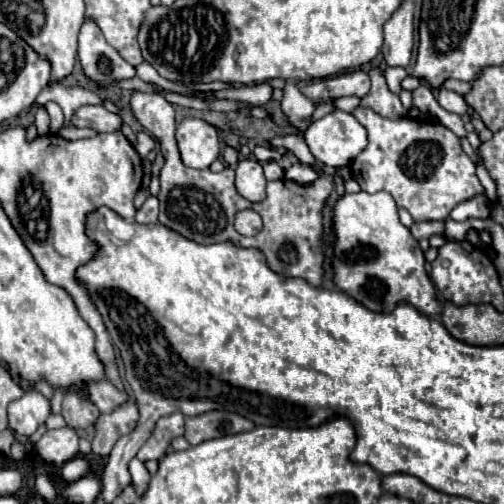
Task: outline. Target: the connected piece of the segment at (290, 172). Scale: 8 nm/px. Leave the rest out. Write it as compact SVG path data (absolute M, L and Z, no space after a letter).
M293 164L285 170L285 178L287 180L295 180L297 184L311 184L311 180L315 180L319 174L315 172L313 166L309 164Z

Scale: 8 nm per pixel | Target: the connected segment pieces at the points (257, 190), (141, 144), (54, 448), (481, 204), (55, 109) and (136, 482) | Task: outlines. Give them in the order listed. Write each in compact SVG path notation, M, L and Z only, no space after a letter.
M241 160L239 166L237 166L237 180L235 180L235 186L237 186L237 192L251 200L251 202L259 202L263 200L265 196L265 175L263 168L257 160Z
M139 132L139 134L137 134L137 146L135 146L135 150L145 158L153 148L155 148L153 138L151 138L147 132Z
M71 426L47 430L37 442L37 452L43 460L53 464L65 464L79 454L79 434Z
M479 194L463 204L459 204L453 212L451 212L451 218L455 222L465 222L469 218L479 218L479 220L487 220L491 216L489 212L489 198L485 194Z
M49 102L49 104L47 104L47 112L49 112L50 117L50 133L57 134L58 130L64 124L63 111L55 102Z
M133 458L133 460L129 462L129 472L131 472L131 476L133 476L131 484L133 484L135 492L137 492L139 496L145 494L145 490L147 490L147 486L149 486L149 480L151 480L151 474L149 474L149 470L145 468L145 464L143 464L139 458Z

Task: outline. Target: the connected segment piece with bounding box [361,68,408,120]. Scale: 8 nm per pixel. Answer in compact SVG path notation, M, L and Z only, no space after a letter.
M373 68L369 76L371 76L371 92L361 100L361 106L371 108L373 112L391 120L406 116L408 111L401 104L399 96L389 92L379 68Z

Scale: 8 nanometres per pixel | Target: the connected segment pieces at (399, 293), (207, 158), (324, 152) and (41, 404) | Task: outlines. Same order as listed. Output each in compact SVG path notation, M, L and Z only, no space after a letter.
M357 192L337 198L333 206L333 282L355 302L373 312L391 312L399 302L415 306L425 316L439 316L443 302L425 272L423 252L409 228L399 222L397 204L389 192Z
M183 118L177 126L181 160L189 168L209 168L219 156L219 136L215 126L201 118Z
M335 108L333 112L323 116L321 120L311 122L307 126L307 130L303 132L303 138L305 138L311 154L315 156L315 160L323 162L325 166L333 166L333 168L351 164L351 160L355 160L355 156L359 156L359 152L363 152L363 148L367 146L365 126L353 114L343 112L339 108Z
M29 390L23 398L9 404L9 428L17 436L31 436L51 414L51 402L37 390Z

